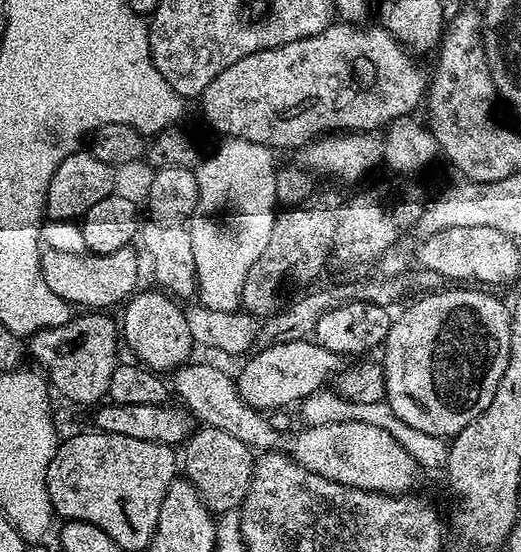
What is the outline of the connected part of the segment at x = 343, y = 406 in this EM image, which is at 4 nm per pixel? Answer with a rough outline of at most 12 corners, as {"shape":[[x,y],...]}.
{"shape":[[329,388],[300,402],[307,426],[371,424],[423,470],[441,470],[447,438],[396,419],[392,407],[352,403]]}

